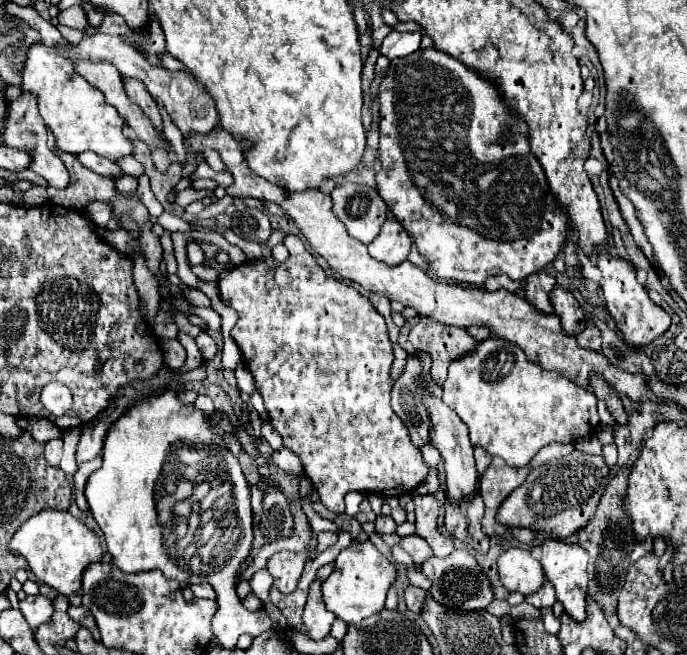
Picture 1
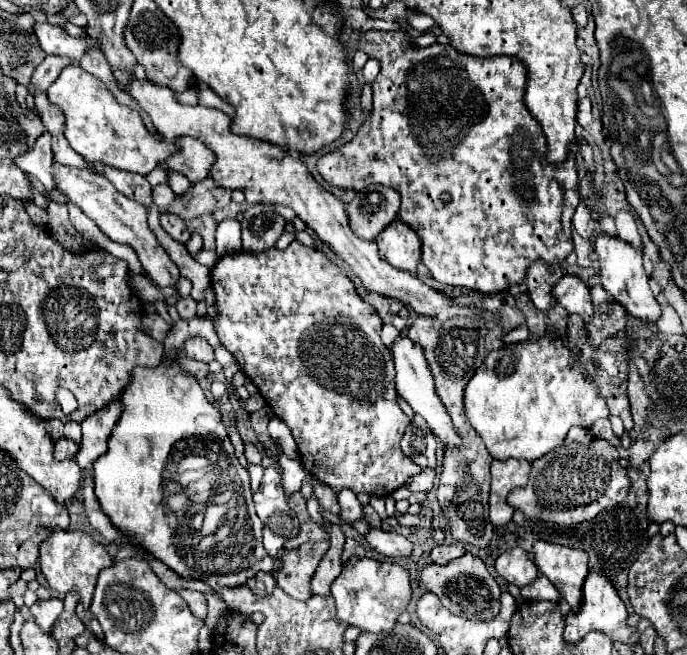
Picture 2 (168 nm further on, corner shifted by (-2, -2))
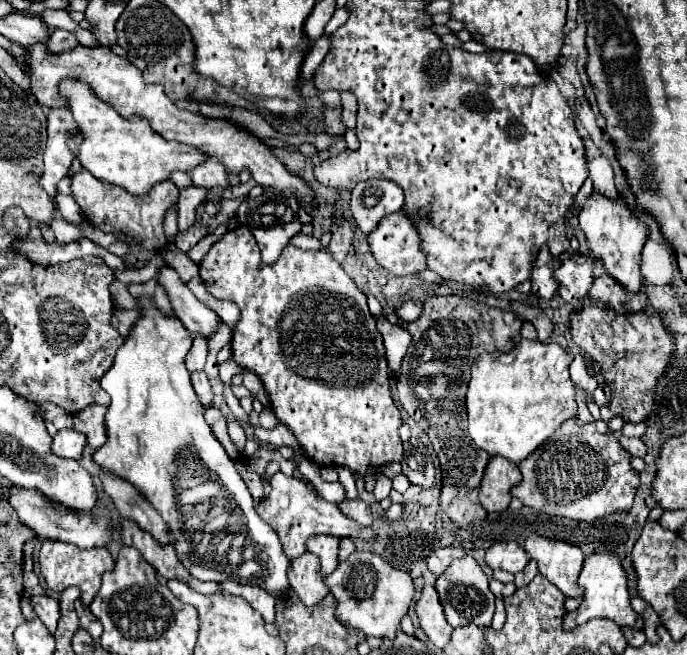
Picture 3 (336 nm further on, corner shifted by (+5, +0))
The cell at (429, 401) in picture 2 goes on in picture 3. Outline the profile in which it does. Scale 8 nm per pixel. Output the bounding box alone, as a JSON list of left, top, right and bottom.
[378,319,412,379]

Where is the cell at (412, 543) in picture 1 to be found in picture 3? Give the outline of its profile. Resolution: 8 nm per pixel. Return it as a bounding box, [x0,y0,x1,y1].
[262,471,376,559]

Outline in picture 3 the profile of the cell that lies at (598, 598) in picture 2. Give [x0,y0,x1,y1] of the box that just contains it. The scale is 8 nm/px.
[562,555,638,631]

